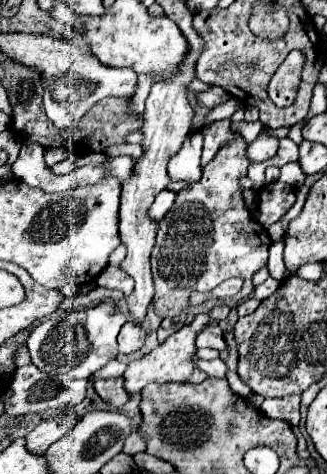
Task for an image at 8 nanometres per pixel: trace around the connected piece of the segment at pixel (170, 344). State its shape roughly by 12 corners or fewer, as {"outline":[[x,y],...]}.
{"outline":[[198,315],[154,351],[128,363],[124,389],[148,383],[202,383],[192,367],[196,335],[208,325]]}

